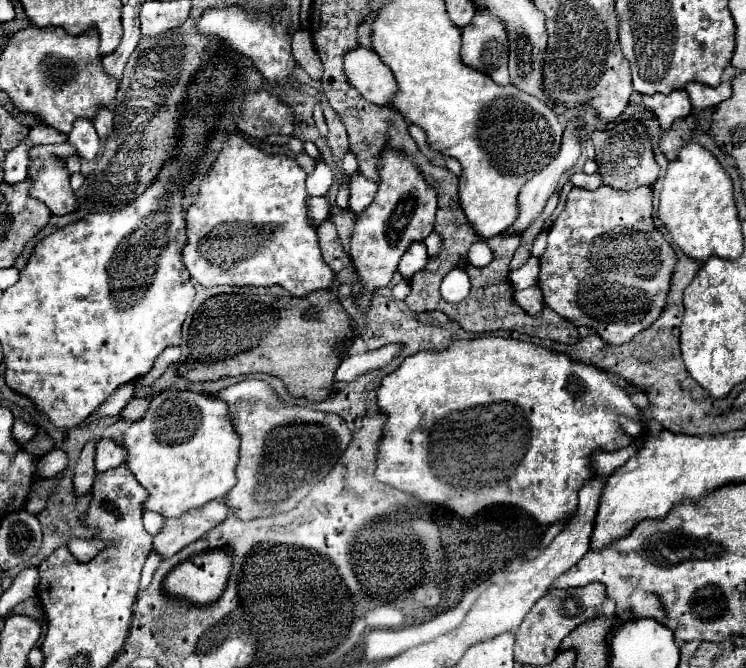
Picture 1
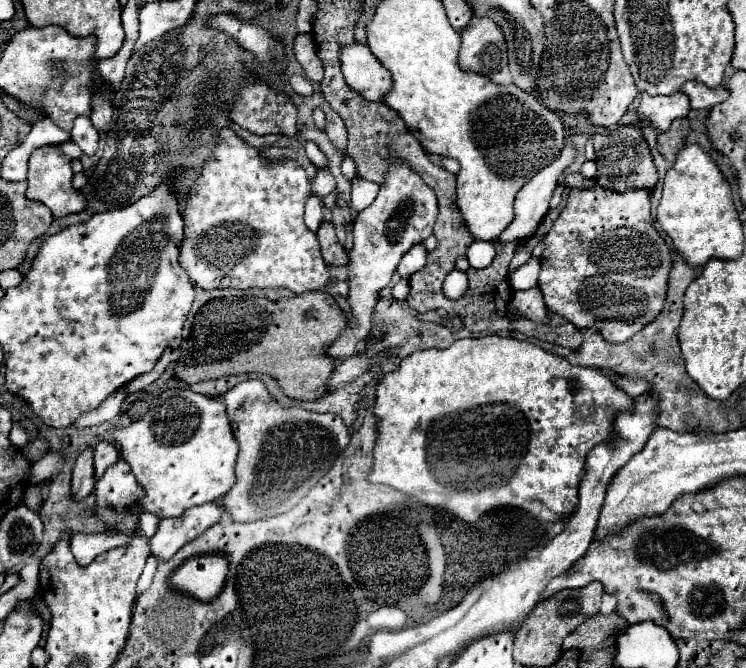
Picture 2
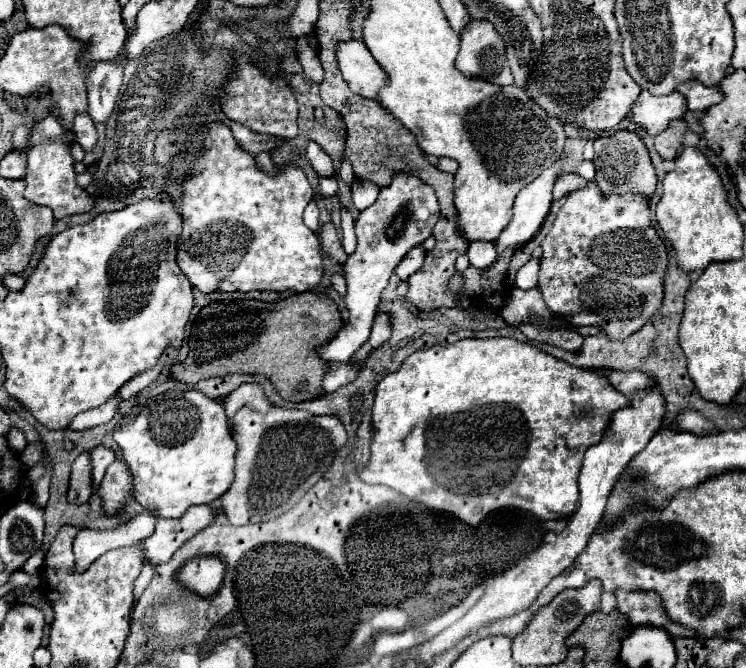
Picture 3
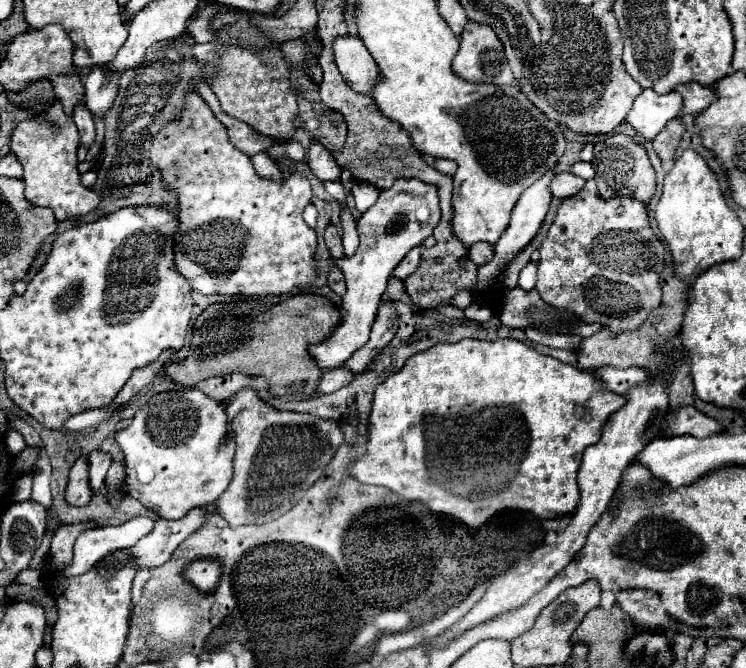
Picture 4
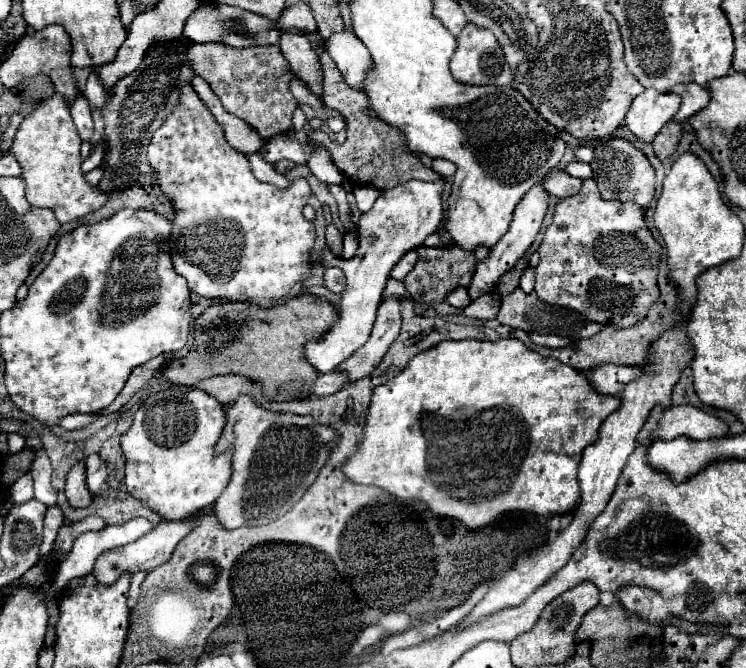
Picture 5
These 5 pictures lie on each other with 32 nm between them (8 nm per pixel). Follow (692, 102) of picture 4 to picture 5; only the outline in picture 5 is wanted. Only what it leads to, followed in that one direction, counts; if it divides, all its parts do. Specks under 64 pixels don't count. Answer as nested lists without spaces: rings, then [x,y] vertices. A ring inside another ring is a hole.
[[[692,82],[674,86],[670,92],[678,94],[682,98],[680,110],[676,112],[676,116],[672,116],[672,120],[676,120],[676,122],[684,122],[688,116],[696,114],[700,108],[706,108],[710,102],[710,92],[698,84],[692,84]]]

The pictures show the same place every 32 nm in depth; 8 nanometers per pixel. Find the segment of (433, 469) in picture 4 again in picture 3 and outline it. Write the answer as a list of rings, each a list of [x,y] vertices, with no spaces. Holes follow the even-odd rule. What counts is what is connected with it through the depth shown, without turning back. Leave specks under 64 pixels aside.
[[[470,338],[470,340],[460,340],[456,344],[450,344],[450,346],[434,346],[434,348],[420,350],[408,356],[398,372],[388,374],[376,386],[376,398],[372,406],[374,432],[372,432],[372,442],[370,442],[370,458],[368,458],[368,464],[358,466],[358,476],[368,484],[390,486],[402,496],[426,504],[430,510],[454,514],[456,518],[460,518],[462,522],[470,526],[478,526],[490,512],[508,508],[508,506],[532,512],[540,520],[568,518],[578,508],[578,474],[580,474],[586,448],[600,442],[600,438],[604,436],[604,430],[608,428],[612,412],[628,404],[630,400],[624,394],[616,392],[600,372],[576,368],[564,360],[544,354],[532,344],[518,342],[514,338],[486,338],[486,340]]]

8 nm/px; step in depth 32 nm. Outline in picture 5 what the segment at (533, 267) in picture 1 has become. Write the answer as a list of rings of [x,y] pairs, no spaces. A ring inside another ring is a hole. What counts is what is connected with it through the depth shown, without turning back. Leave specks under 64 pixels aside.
[[[528,267],[520,278],[519,287],[526,292],[526,294],[532,294],[534,292],[535,285],[535,271],[534,268]]]

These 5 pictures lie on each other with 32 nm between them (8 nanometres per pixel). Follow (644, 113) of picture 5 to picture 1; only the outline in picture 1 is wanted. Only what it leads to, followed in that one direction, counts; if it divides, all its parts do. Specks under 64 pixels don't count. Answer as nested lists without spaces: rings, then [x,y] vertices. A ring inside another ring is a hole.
[[[674,90],[672,94],[654,94],[654,96],[640,96],[640,106],[652,112],[658,124],[668,130],[676,118],[686,118],[692,110],[690,98],[684,90]]]

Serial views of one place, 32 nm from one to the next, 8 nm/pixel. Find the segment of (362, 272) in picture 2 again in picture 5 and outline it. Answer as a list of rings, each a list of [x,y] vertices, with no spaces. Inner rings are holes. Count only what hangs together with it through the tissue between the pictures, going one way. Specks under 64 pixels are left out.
[[[412,180],[412,186],[398,184],[392,190],[384,190],[376,200],[376,204],[368,212],[364,212],[358,220],[360,246],[354,258],[345,260],[336,257],[328,246],[322,250],[320,254],[322,266],[342,268],[346,274],[346,288],[340,294],[340,310],[338,310],[340,318],[330,326],[330,330],[324,336],[320,336],[318,340],[310,340],[304,346],[304,358],[316,368],[316,372],[320,374],[334,372],[340,362],[350,358],[362,344],[366,344],[392,266],[406,252],[424,244],[424,240],[438,230],[444,212],[442,192],[444,192],[444,180],[434,182]]]

